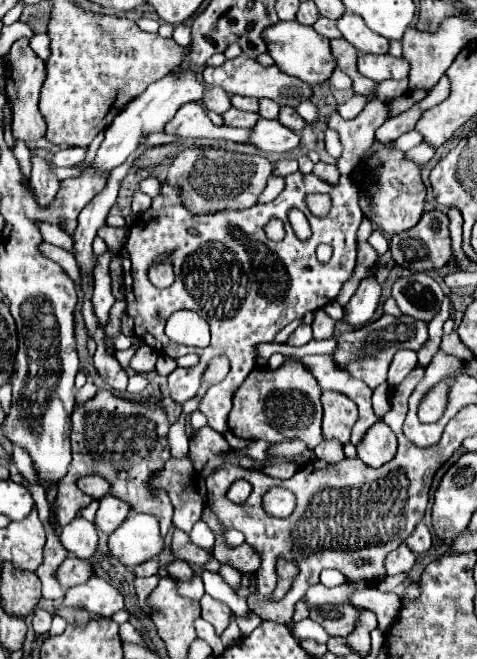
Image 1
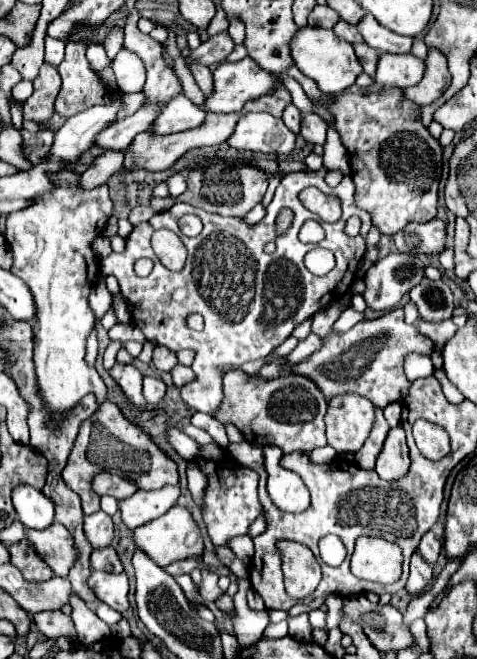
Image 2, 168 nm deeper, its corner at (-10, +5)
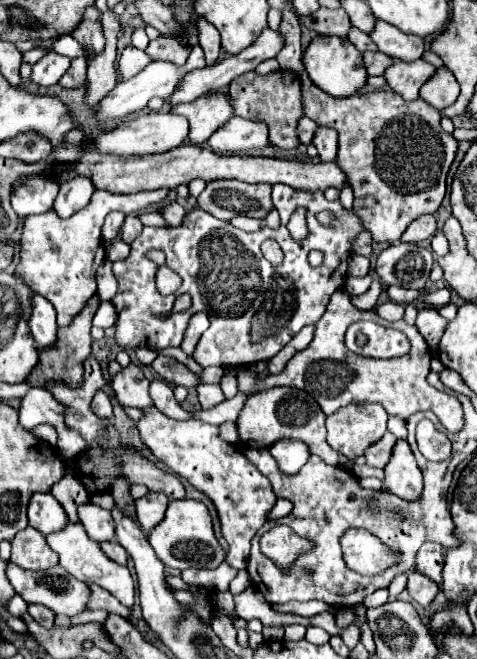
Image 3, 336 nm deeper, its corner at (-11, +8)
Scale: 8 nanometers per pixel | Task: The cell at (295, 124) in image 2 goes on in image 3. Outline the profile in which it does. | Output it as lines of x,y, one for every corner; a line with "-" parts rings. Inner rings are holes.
302,116
300,120
298,120
298,126
296,126
296,134
298,134
298,140
302,142
302,144
310,144
312,142
312,136
314,136
314,130
316,130
316,122
314,120
310,120
310,118
306,118
306,116

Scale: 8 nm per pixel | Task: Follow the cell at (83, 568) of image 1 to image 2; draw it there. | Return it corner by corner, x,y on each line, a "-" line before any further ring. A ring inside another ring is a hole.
113,547
95,549
91,553
91,567
99,569
99,571
109,571
109,573
123,573
123,565

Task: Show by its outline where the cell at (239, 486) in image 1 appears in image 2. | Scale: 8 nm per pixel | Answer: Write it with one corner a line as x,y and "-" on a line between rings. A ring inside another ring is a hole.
217,443
199,445
193,463
197,463
197,467
207,475
207,487
203,491
203,521
207,525
207,533
213,545
227,547
227,543
234,537
247,535
249,525
263,511
257,495
259,475
253,469
247,469
231,459
229,451
219,447

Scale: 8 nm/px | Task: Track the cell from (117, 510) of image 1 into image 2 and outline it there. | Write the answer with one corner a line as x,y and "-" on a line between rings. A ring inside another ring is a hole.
179,485
161,487
155,491
139,489
129,499
119,501
119,511
121,511
123,523
129,529
141,527
141,525
161,517
169,507
173,507
177,503
177,497
179,497

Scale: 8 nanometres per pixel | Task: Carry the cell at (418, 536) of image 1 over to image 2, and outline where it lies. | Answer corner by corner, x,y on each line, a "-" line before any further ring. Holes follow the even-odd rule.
429,531
427,535
423,535
421,545
419,545
419,553
421,553
421,557
423,557
427,563
431,563
431,565
437,561
437,557
439,557
439,553
441,553
441,543
435,539
433,531

